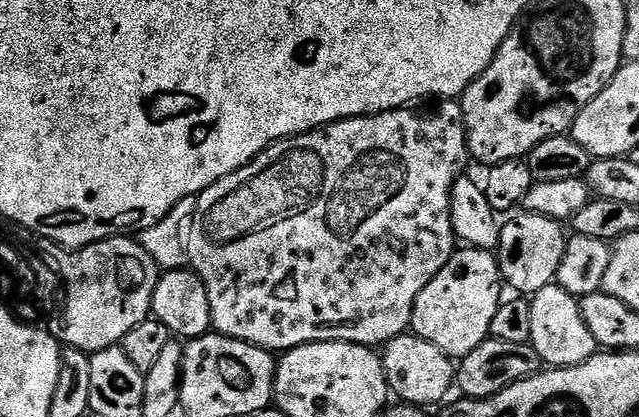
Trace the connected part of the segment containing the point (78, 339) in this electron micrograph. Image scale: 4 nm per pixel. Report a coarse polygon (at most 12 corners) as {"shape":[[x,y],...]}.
{"shape":[[135,237],[71,252],[68,346],[121,345],[151,315],[162,271]]}

